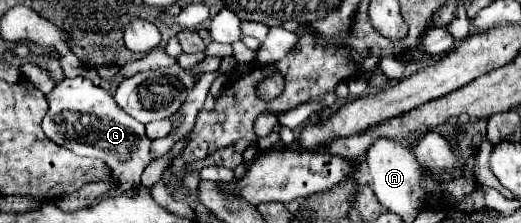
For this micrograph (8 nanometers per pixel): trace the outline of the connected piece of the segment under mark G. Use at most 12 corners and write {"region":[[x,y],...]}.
{"region":[[83,76],[47,94],[43,132],[103,160],[119,190],[157,158],[145,126]]}

